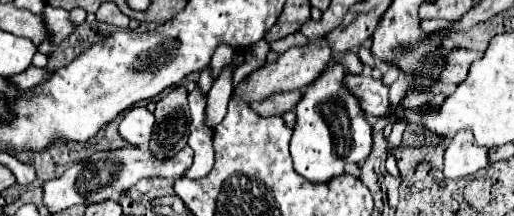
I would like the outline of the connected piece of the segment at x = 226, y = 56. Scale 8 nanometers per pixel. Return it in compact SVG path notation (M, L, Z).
M219 45L219 49L213 53L211 63L209 63L209 67L213 69L213 75L215 75L215 77L221 73L221 69L223 69L225 65L231 63L231 57L233 57L233 47L231 47L231 45Z

